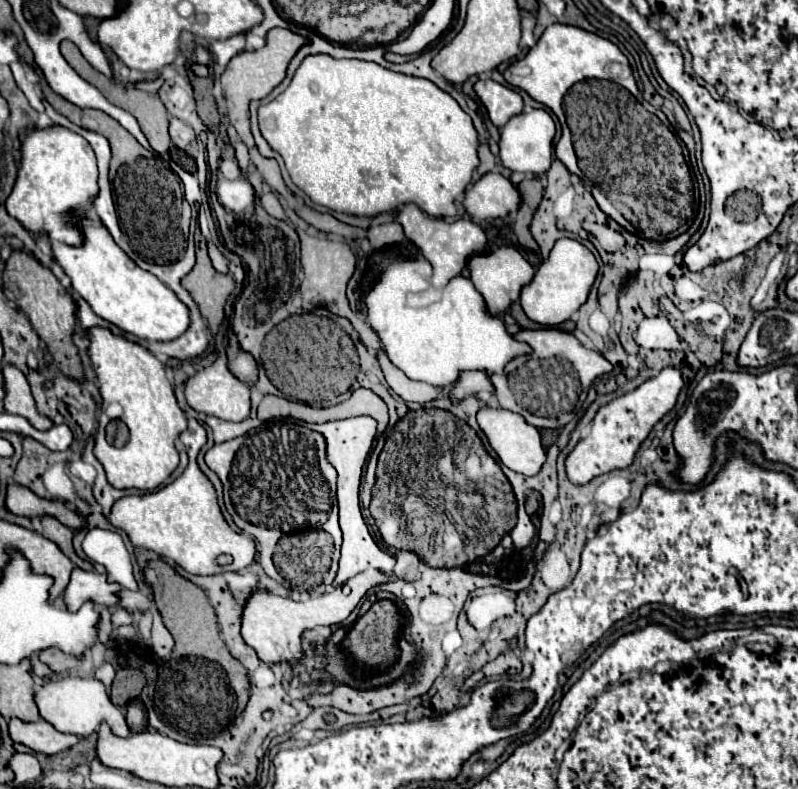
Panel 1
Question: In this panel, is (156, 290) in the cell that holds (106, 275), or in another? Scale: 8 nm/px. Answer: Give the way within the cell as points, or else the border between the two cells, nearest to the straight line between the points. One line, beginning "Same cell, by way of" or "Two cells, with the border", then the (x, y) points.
Same cell, by way of (131, 276)

